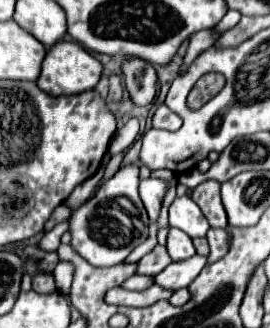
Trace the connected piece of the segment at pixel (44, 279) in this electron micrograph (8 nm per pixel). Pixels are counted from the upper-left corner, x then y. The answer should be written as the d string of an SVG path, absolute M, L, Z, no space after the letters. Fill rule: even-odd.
M37 275L37 277L33 277L33 289L37 293L47 293L47 295L53 293L53 291L57 291L53 275Z

